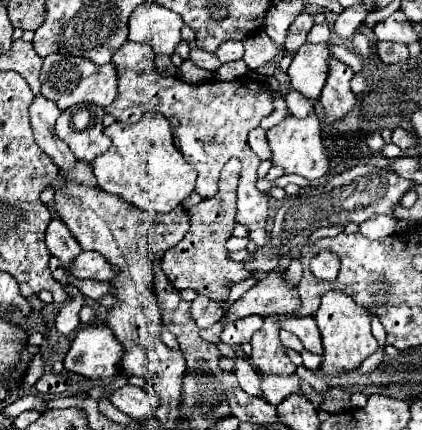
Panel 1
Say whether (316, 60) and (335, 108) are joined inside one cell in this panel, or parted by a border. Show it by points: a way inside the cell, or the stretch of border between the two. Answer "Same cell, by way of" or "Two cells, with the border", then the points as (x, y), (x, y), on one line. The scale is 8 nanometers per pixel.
Two cells, with the border (319, 101), (320, 94), (324, 89), (324, 84), (326, 83), (326, 78), (329, 74), (329, 61), (333, 57)

